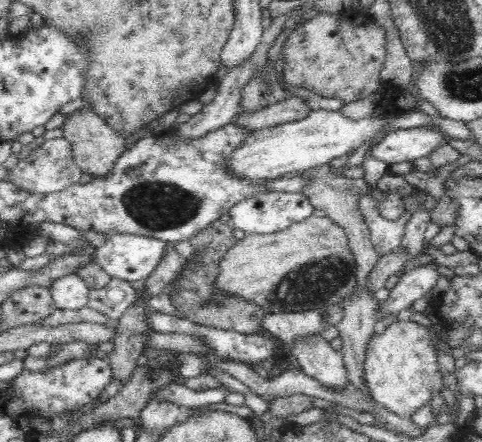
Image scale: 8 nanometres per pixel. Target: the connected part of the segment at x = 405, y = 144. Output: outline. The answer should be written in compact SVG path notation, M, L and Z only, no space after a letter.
M399 129L386 135L375 147L371 148L371 157L384 161L389 166L414 159L427 158L437 145L447 143L445 135L439 129Z

